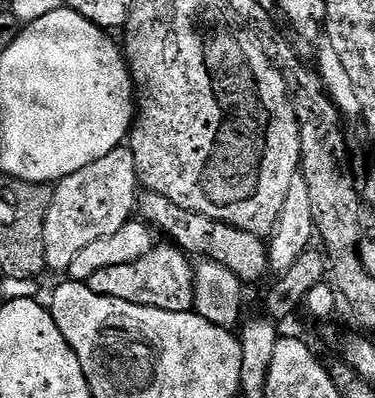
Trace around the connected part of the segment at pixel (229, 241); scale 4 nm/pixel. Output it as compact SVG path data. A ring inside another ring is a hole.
M144 194L141 199L141 215L156 232L164 231L170 242L188 256L203 255L204 260L225 265L244 284L255 283L263 274L268 274L269 260L264 240L260 236L237 229L228 223L210 219L204 215L193 213L189 209L181 209L181 205L173 205L169 197Z

